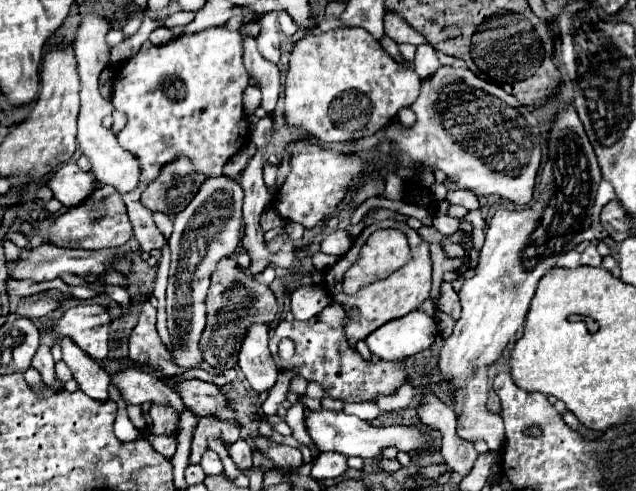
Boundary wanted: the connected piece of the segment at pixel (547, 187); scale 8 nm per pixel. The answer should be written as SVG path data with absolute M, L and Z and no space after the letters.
M572 106L556 118L548 148L550 156L540 172L534 204L522 212L498 210L490 220L476 274L464 280L458 292L462 314L438 354L440 374L452 392L458 436L468 442L486 440L490 450L502 448L504 422L486 408L488 368L502 356L516 330L524 324L540 278L556 266L560 254L576 248L580 236L590 228L594 198L602 180L592 144Z

